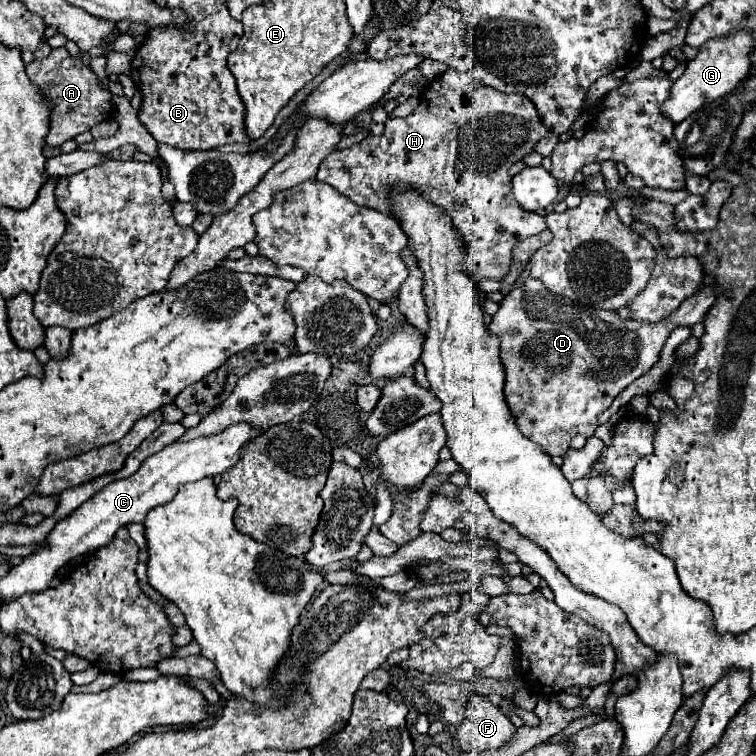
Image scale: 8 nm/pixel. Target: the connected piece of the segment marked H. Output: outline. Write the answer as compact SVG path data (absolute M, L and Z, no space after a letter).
M448 69L426 87L426 91L418 99L418 107L414 109L414 113L410 113L408 117L388 115L384 135L370 135L348 149L332 153L320 165L316 179L332 185L356 205L370 207L390 217L394 215L390 213L392 203L388 201L388 193L396 185L418 191L422 197L430 199L436 207L444 209L452 217L454 227L466 243L468 259L464 267L472 281L478 283L482 277L500 281L510 269L512 247L518 241L524 241L526 237L532 237L546 229L544 217L540 217L538 213L526 213L522 211L522 207L518 207L512 195L512 177L508 169L514 163L522 161L528 153L532 153L536 143L548 133L550 131L542 125L540 113L526 95L500 93L492 87L476 83L468 73Z

